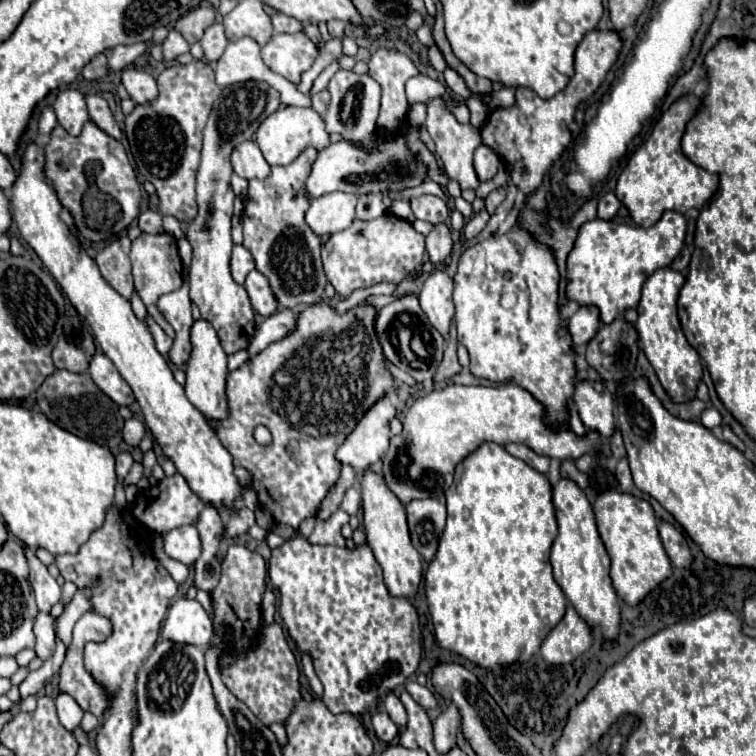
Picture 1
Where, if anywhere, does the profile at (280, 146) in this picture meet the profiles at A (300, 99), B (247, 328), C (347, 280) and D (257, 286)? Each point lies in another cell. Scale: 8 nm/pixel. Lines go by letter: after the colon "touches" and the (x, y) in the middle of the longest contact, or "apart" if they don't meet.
A: touches (297, 106)
B: touches (263, 121)
C: apart
D: apart

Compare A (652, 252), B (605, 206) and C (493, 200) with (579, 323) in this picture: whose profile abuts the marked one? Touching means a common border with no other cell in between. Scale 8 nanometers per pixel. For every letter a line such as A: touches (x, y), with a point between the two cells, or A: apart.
A: touches (595, 308)
B: apart
C: apart

